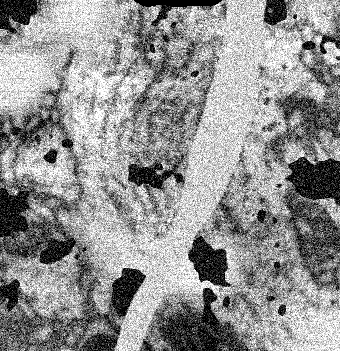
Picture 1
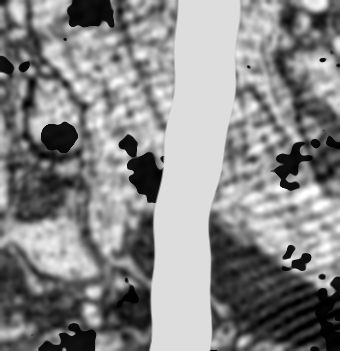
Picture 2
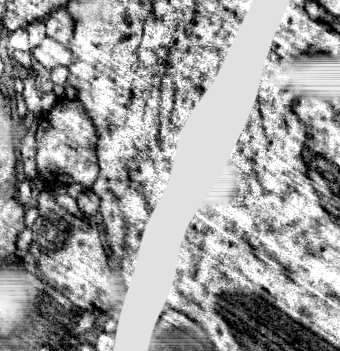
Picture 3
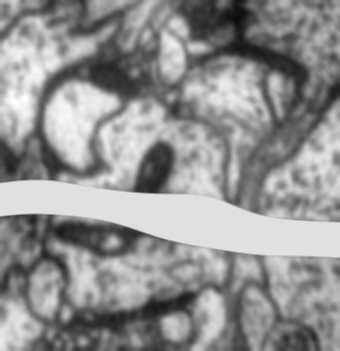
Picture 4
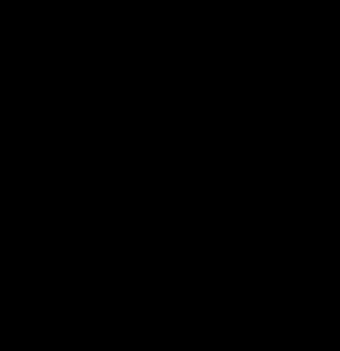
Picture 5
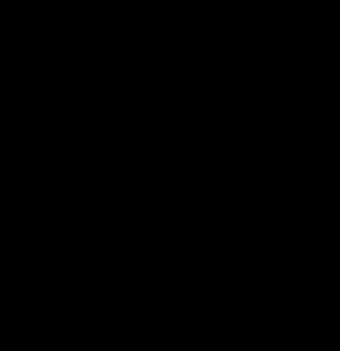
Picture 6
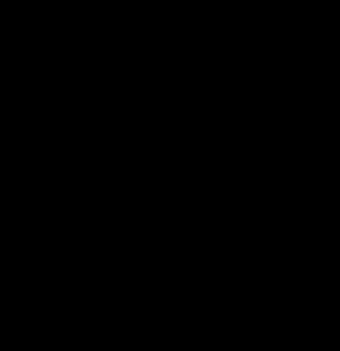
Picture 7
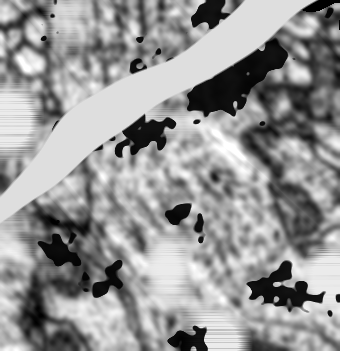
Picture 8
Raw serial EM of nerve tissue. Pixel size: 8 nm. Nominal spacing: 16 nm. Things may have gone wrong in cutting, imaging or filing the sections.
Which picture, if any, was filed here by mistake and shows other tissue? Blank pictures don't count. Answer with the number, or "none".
4

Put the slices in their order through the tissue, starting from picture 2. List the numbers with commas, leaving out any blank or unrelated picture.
2, 8, 1, 3

